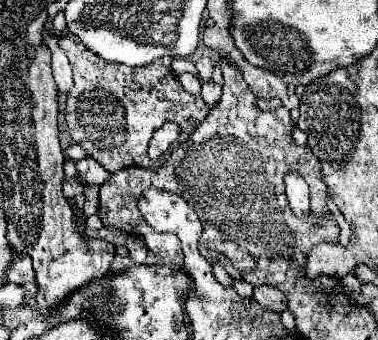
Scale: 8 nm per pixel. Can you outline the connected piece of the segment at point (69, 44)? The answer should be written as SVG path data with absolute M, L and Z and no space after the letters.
M68 36L60 39L58 44L74 71L74 87L68 91L66 101L70 137L110 173L130 165L150 167L146 151L156 129L166 121L174 121L188 139L210 111L204 99L186 93L176 81L176 75L162 67L160 61L146 67L128 67L100 61L100 57L83 50Z

